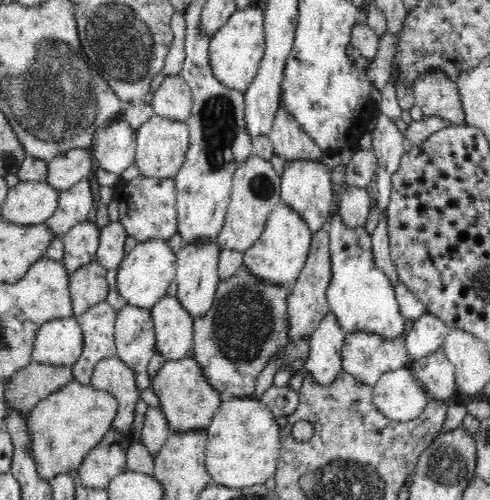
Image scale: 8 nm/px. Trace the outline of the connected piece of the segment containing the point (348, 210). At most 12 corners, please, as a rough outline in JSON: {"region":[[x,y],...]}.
{"region":[[349,185],[340,195],[339,217],[363,228],[372,208],[367,189]]}

